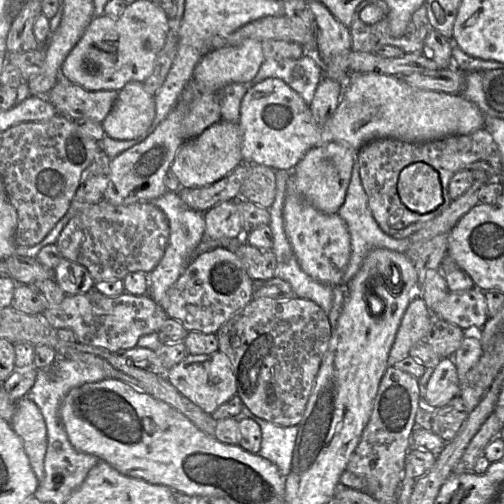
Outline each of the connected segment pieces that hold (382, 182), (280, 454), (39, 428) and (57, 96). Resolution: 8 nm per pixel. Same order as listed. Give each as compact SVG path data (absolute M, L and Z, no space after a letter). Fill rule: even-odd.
M485 128L467 135L448 136L423 143L410 143L392 138L377 139L356 151L356 161L359 165L361 184L367 195L368 206L374 219L385 234L397 239L408 238L449 206L451 199L448 194L448 186L456 172L482 169L488 173L490 179L503 181L498 146ZM416 162L424 162L434 168L439 173L443 189L443 203L435 211L426 214L410 211L402 204L397 191L400 172L406 166Z
M241 405L240 413L258 424L261 431L261 443L257 454L269 460L277 471L285 476L291 466L293 448L297 435L297 425L280 426L257 417Z
M27 396L16 402L11 426L23 442L38 482L42 482L47 450L47 427L39 407Z
M61 77L46 98L58 114L70 119L84 118L101 123L112 109L117 95L115 90L89 91Z

